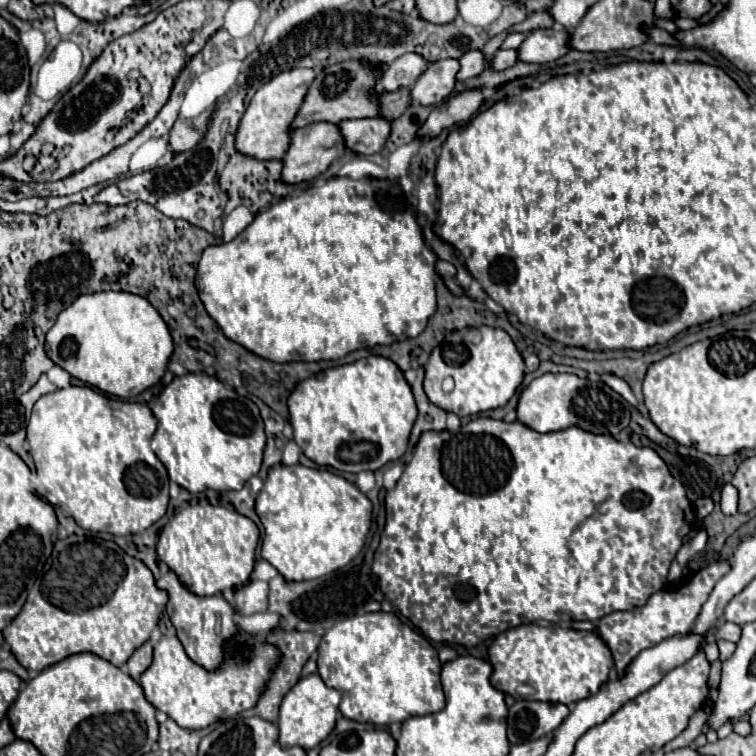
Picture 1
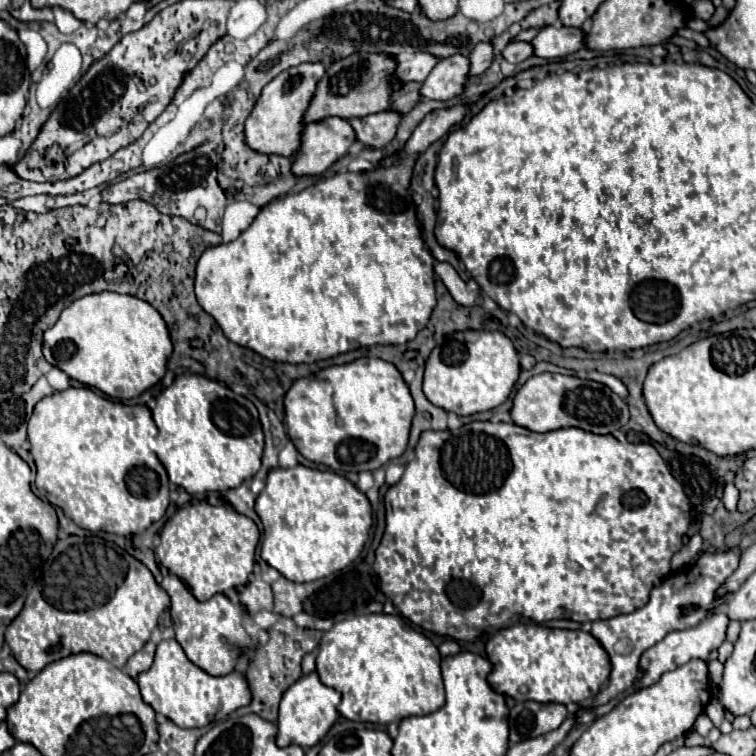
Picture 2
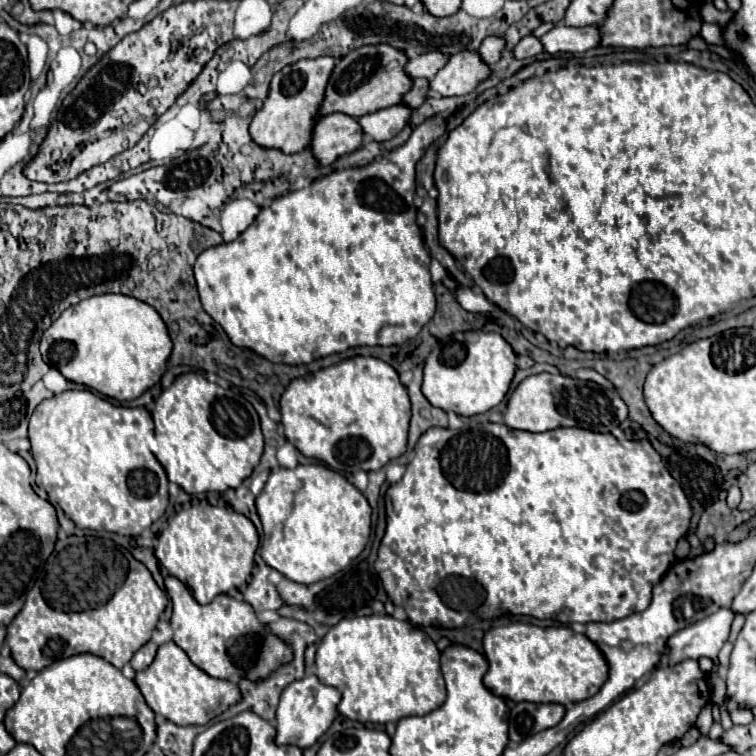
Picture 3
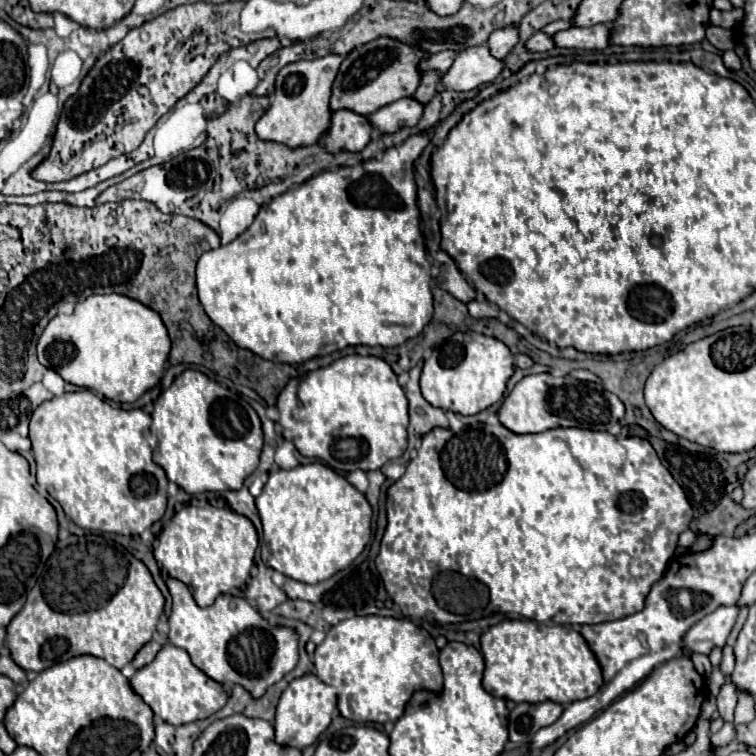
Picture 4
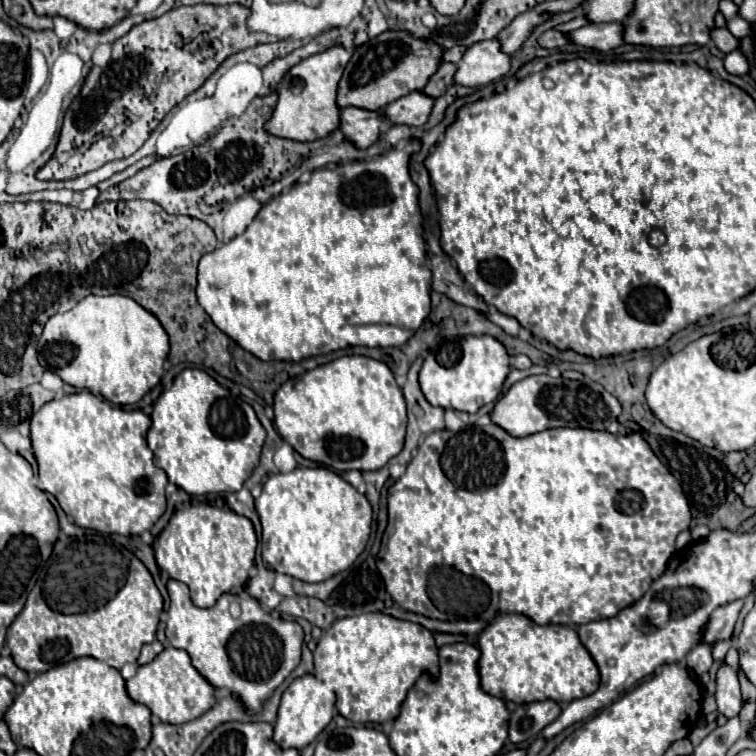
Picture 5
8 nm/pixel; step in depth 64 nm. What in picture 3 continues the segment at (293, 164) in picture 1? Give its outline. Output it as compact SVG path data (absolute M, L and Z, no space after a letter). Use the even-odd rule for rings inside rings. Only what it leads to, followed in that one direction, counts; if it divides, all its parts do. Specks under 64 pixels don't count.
M328 114L314 124L308 148L312 156L316 156L316 162L324 168L338 156L354 152L362 144L362 138L362 128L352 116Z

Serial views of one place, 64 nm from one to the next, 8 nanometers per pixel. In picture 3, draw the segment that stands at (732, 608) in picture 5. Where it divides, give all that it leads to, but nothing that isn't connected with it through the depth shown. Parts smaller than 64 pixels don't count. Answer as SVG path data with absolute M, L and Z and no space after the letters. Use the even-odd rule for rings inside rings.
M720 608L704 620L674 632L666 644L666 664L678 664L688 658L712 658L716 660L722 644L728 640L734 612Z

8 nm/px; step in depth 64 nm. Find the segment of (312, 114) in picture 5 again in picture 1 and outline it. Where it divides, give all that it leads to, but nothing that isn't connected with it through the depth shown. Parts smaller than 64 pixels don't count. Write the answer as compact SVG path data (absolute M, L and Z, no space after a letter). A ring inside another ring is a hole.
M292 68L288 72L278 74L270 82L266 82L250 100L238 130L236 130L236 150L244 156L252 156L256 160L282 160L288 142L290 142L290 124L308 92L308 86L316 78L316 70L312 68Z

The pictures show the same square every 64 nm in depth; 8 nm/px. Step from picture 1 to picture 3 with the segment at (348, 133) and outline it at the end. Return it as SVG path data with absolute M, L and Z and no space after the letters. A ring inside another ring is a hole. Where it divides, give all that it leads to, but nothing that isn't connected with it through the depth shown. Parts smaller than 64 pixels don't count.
M396 104L378 112L372 112L368 116L358 118L358 124L366 136L370 136L374 142L386 142L394 138L410 120L412 110L404 104Z

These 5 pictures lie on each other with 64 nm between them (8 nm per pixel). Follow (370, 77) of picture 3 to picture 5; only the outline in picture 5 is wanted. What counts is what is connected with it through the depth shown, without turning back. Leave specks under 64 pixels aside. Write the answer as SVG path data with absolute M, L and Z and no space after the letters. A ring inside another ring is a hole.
M384 32L354 50L340 78L336 104L340 108L354 106L362 110L382 110L386 104L422 90L440 66L440 56L442 50L436 44L426 44L408 32Z

